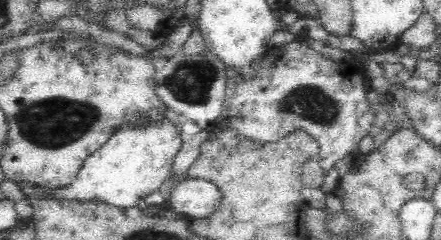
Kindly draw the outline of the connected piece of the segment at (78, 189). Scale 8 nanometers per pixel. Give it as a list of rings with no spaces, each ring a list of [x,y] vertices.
[[[140,111],[130,119],[124,118],[110,137],[84,160],[76,179],[61,190],[54,190],[52,197],[100,198],[118,207],[136,206],[169,178],[173,159],[182,147],[179,126],[170,118],[169,112],[152,116]]]

